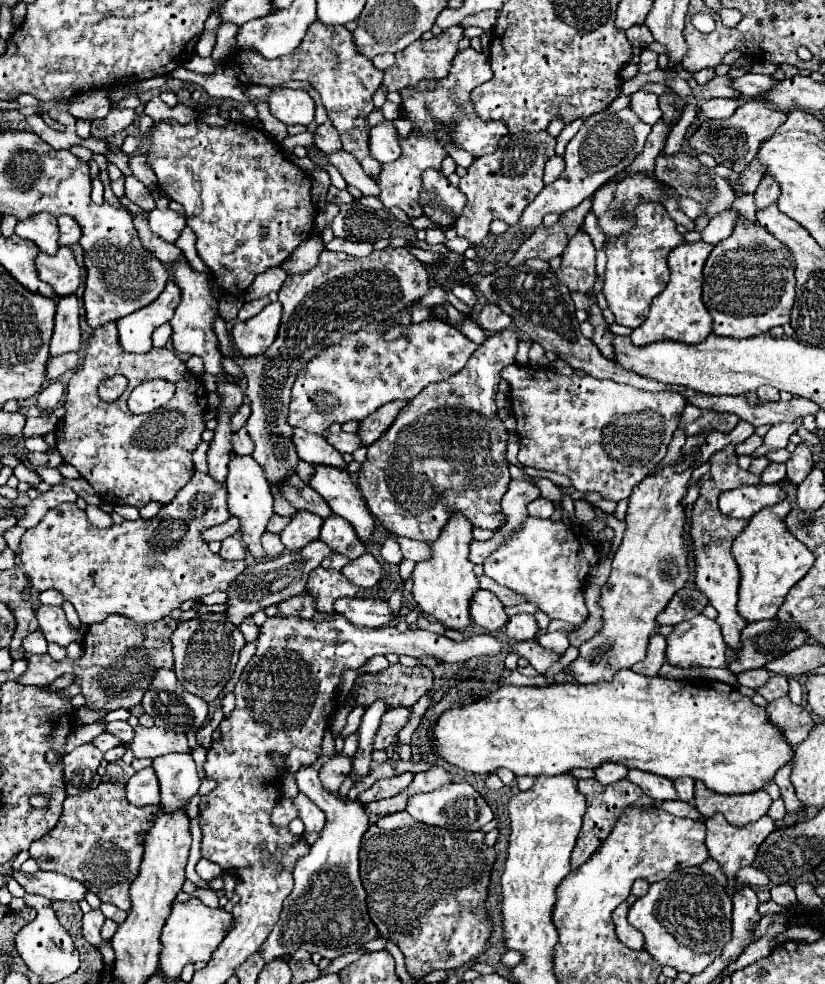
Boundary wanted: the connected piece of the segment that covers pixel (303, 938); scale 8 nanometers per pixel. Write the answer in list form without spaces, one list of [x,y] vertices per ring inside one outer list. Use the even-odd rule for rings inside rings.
[[[319,757],[313,767],[303,767],[295,775],[299,791],[325,813],[325,827],[311,845],[311,853],[293,871],[295,887],[283,901],[277,925],[259,947],[263,961],[291,955],[297,949],[319,953],[323,959],[335,959],[377,937],[377,929],[367,915],[365,889],[359,879],[359,843],[369,829],[369,815],[359,801],[349,801],[321,785],[317,771],[325,759],[329,757]]]

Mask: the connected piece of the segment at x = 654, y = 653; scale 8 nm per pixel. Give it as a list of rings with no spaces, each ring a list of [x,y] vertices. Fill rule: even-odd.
[[[653,633],[653,635],[649,637],[647,657],[645,657],[641,663],[633,665],[631,669],[637,671],[637,673],[641,673],[641,675],[649,675],[649,677],[657,675],[659,669],[661,669],[661,665],[663,665],[663,661],[665,661],[665,647],[667,647],[665,637],[661,637],[659,633]]]

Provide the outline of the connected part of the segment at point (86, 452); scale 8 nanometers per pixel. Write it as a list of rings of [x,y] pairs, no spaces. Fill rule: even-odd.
[[[109,321],[93,331],[83,363],[67,383],[63,405],[67,413],[57,423],[57,451],[63,461],[71,463],[105,501],[115,505],[133,505],[137,509],[151,501],[167,505],[193,477],[195,467],[191,453],[197,449],[201,433],[207,429],[203,419],[207,413],[207,391],[201,379],[191,375],[173,351],[151,349],[145,355],[125,353],[117,339],[117,323]],[[115,373],[125,375],[129,385],[115,403],[103,403],[97,397],[97,385]],[[157,377],[165,377],[177,385],[173,399],[153,413],[129,413],[129,393],[139,383]]]

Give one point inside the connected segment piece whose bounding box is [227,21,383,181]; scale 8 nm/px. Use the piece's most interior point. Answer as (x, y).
(326, 58)

